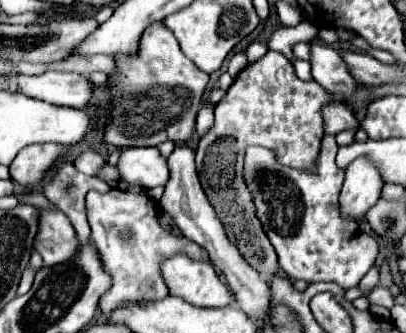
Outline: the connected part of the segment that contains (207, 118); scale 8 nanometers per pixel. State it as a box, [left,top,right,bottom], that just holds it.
[196,108,214,134]

